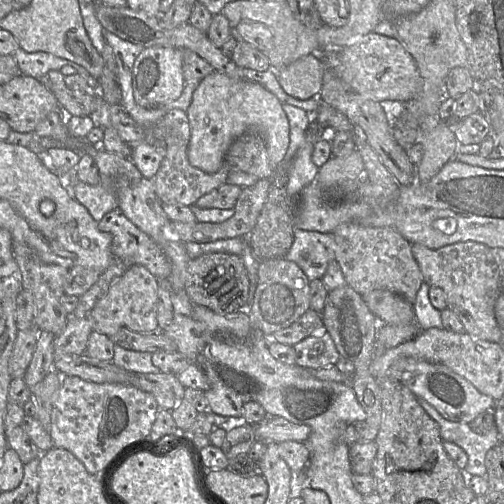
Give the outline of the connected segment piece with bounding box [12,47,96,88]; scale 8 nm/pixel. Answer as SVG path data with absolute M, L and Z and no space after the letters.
M21 47L13 55L23 75L41 80L48 72L60 70L63 66L71 66L84 77L88 83L96 88L96 80L85 70L85 67L70 60L57 57L48 52L26 52Z

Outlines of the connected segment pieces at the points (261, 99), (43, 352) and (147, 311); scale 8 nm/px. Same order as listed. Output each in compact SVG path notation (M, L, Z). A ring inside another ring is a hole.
M214 71L196 87L192 101L185 111L190 137L188 160L193 167L215 173L224 164L224 157L235 139L248 131L257 132L263 139L270 165L277 168L289 148L289 127L278 99L259 83L233 79Z
M39 332L33 357L24 375L26 385L30 390L51 371L56 371L54 369L54 339L55 335L51 332Z
M132 265L111 283L105 296L99 299L88 313L93 330L112 336L120 329L138 333L153 333L158 330L157 300L159 281L142 265Z

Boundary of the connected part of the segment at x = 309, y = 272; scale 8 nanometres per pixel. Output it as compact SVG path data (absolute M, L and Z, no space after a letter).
M295 228L293 244L284 258L294 262L311 281L321 280L334 257L335 241L331 234Z

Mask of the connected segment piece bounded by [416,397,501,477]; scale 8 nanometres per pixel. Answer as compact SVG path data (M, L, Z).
M416 398L431 418L438 423L442 440L457 444L467 453L468 463L464 469L466 474L485 477L486 453L501 441L497 428L486 434L477 434L470 428L469 423L447 420L426 400Z

